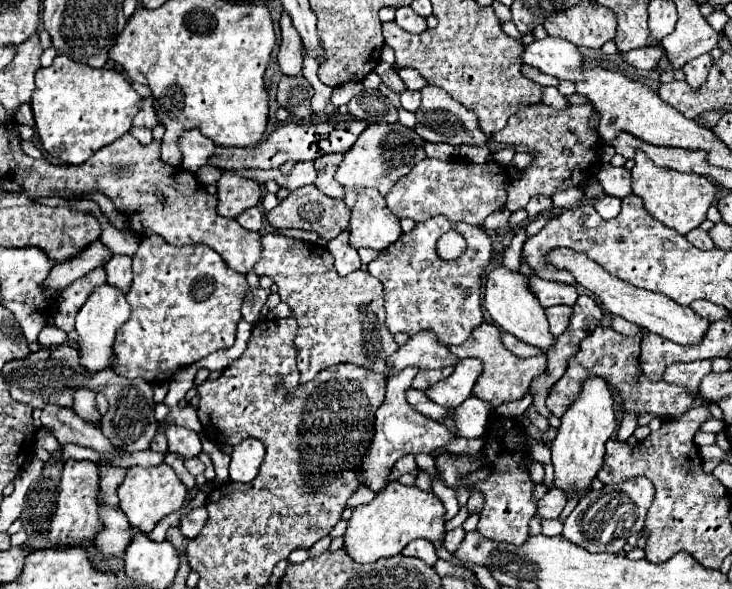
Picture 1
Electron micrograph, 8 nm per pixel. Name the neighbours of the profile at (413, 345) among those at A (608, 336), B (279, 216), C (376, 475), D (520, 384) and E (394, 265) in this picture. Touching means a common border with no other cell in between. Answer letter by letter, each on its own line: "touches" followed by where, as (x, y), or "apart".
A: apart
B: apart
C: touches (402, 370)
D: touches (452, 353)
E: touches (433, 333)

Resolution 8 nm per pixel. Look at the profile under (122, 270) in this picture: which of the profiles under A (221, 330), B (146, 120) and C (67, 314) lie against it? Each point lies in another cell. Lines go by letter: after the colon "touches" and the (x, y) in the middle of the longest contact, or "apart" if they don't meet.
A: touches (132, 277)
B: apart
C: touches (105, 274)

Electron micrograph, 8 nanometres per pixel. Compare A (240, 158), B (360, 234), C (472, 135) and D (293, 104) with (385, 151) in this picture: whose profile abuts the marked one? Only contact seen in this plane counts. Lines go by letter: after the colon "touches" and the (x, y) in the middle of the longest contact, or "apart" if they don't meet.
A: touches (356, 139)
B: touches (372, 188)
C: touches (418, 135)
D: apart

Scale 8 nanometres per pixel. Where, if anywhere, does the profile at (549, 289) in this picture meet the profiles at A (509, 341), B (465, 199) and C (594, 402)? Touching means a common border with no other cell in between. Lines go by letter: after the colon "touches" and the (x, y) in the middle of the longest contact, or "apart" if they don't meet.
A: apart
B: apart
C: apart

